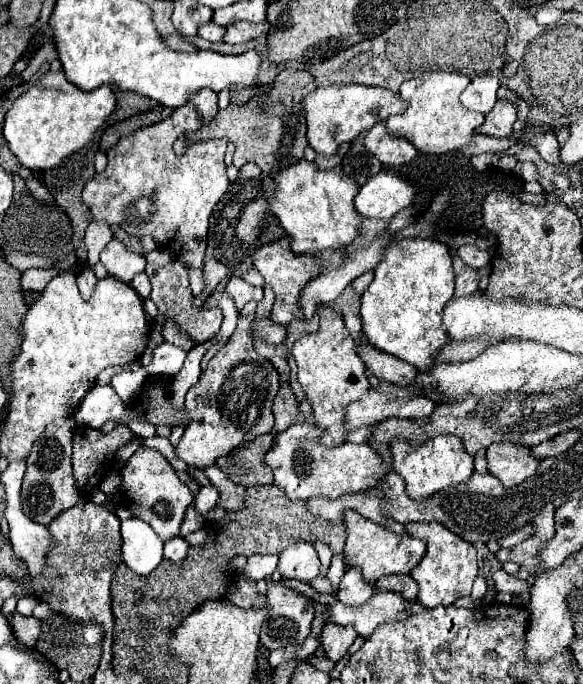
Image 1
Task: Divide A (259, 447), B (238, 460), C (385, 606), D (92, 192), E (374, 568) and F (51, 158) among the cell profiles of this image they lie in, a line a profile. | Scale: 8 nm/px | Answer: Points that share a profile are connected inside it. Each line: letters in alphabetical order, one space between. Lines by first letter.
A B
C
D
E
F

